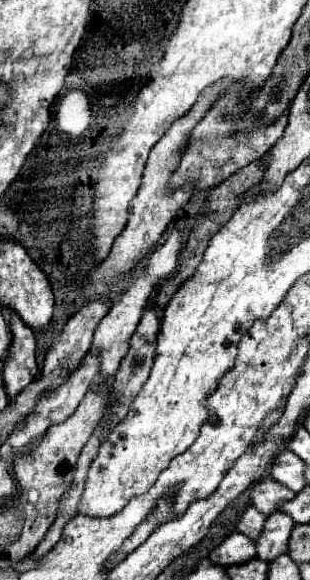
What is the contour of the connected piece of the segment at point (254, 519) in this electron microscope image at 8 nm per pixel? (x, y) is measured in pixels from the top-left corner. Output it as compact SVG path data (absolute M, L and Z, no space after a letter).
M249 506L249 508L243 512L243 516L241 516L239 524L237 524L237 530L239 530L241 534L249 536L251 540L257 540L257 538L261 536L261 532L263 532L265 520L267 520L267 518L265 518L261 512L257 512L255 506Z

